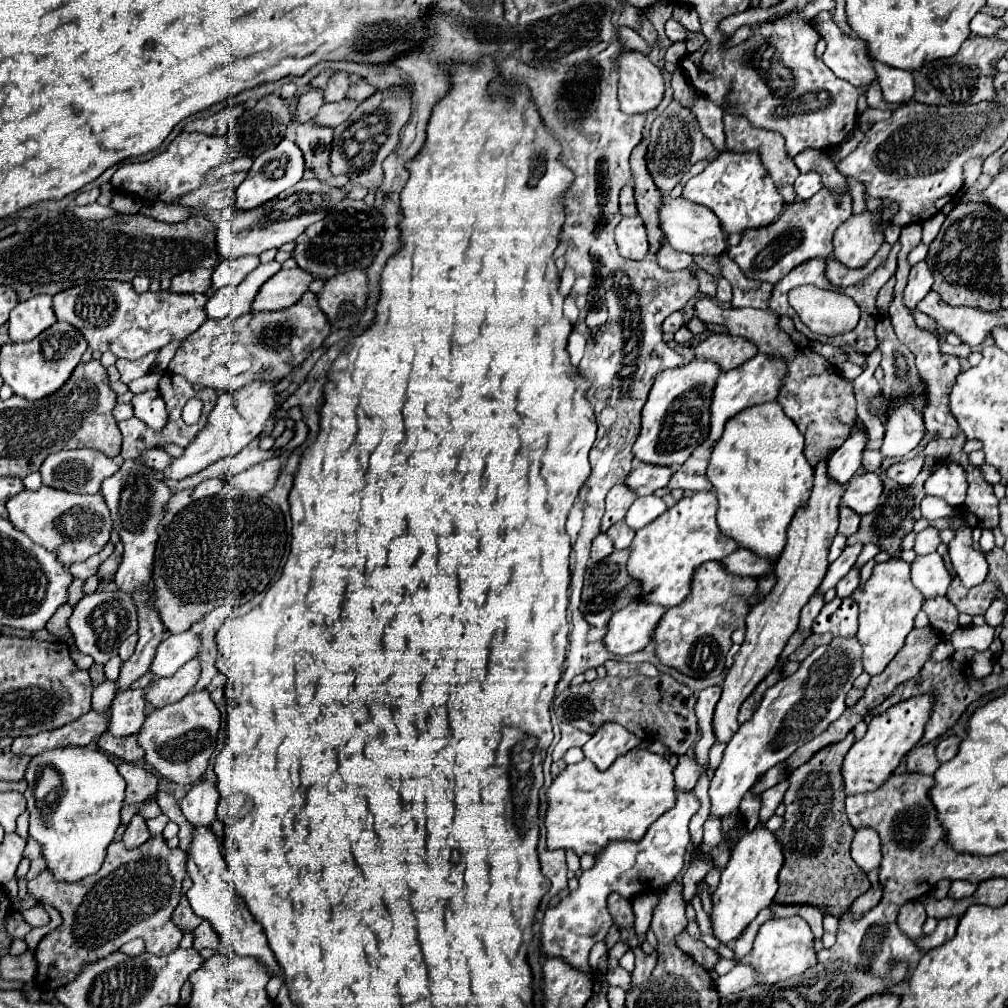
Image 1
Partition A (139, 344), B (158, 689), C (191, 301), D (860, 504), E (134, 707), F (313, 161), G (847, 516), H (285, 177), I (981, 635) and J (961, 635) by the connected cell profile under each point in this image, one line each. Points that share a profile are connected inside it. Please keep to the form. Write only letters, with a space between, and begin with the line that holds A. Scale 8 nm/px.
A C
B
D
E
F
G
H
I J

